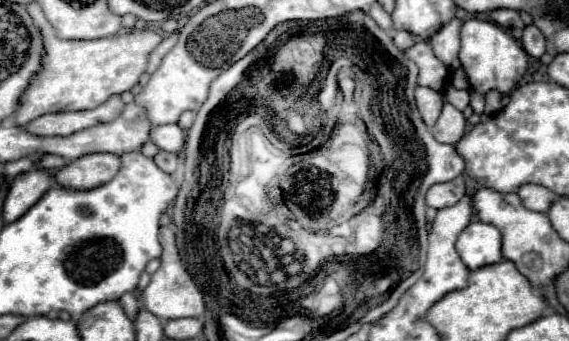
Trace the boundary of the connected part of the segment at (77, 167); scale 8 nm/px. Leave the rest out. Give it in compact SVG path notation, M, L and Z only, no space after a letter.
M90 153L70 161L56 173L56 181L68 189L94 189L110 181L122 167L118 155Z

